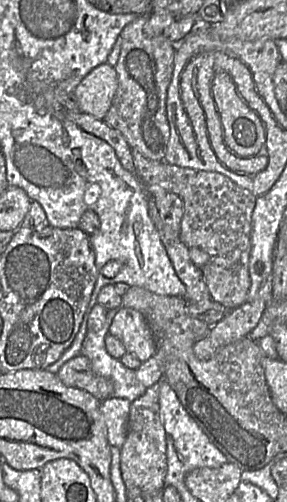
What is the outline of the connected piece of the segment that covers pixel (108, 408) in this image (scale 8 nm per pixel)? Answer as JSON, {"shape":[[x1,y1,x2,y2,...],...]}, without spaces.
{"shape":[[109,397,100,404,100,412,107,427,110,446,121,448,125,442,131,402]]}

